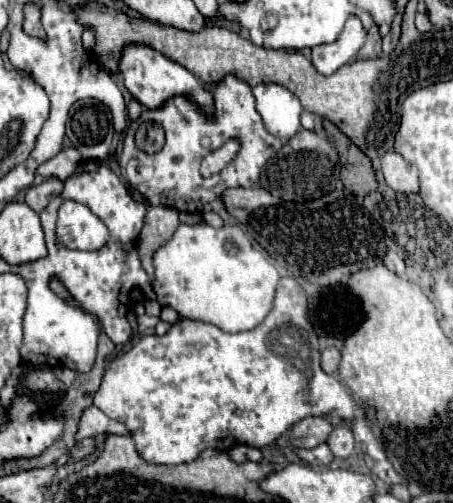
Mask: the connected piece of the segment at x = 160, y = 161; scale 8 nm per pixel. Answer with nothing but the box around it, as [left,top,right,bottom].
[119,76,283,212]

